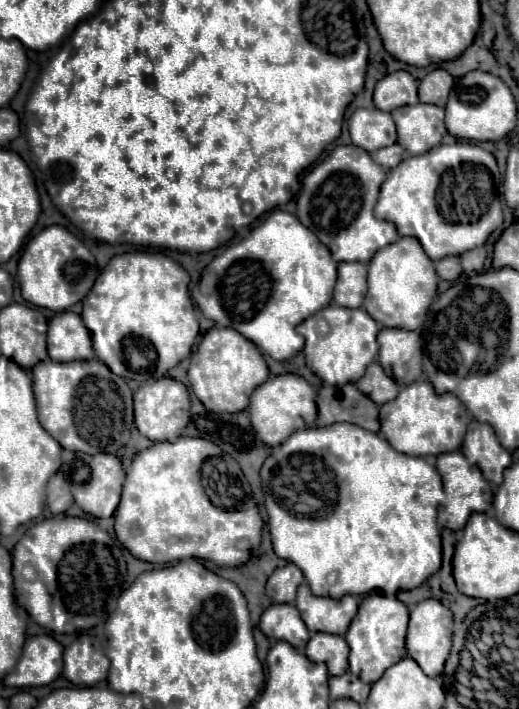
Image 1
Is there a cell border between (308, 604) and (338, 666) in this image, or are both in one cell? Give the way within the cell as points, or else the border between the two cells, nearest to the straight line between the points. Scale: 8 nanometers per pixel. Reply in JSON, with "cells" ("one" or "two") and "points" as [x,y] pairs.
{"cells":"two","points":[[311,634],[322,632],[344,636]]}

